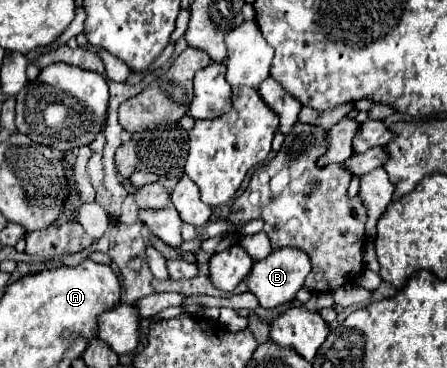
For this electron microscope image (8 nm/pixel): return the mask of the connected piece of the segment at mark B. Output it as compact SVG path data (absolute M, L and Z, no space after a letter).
M279 248L279 250L273 250L265 260L261 262L255 262L249 276L247 276L247 286L249 286L249 292L253 292L259 300L259 306L263 308L277 308L285 302L291 302L297 294L299 288L303 288L303 282L305 282L305 276L311 272L311 264L309 264L309 258L297 250L297 248Z

